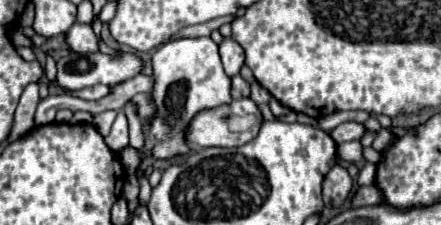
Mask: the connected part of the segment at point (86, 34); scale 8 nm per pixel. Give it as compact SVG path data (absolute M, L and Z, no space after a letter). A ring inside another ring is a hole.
M74 24L68 32L66 32L66 40L70 44L70 48L78 54L90 54L98 50L98 38L92 30L90 24Z

